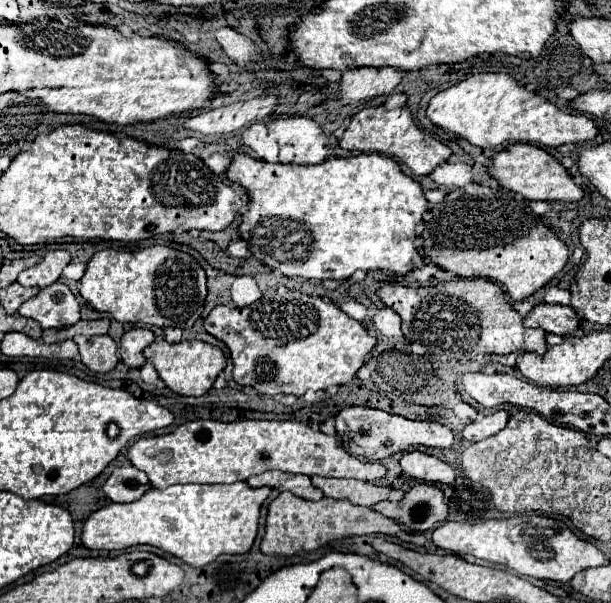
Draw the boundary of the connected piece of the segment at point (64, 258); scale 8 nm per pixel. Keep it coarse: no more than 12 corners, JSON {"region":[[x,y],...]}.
{"region":[[67,250],[47,252],[45,258],[19,274],[23,286],[45,288],[69,264]]}

